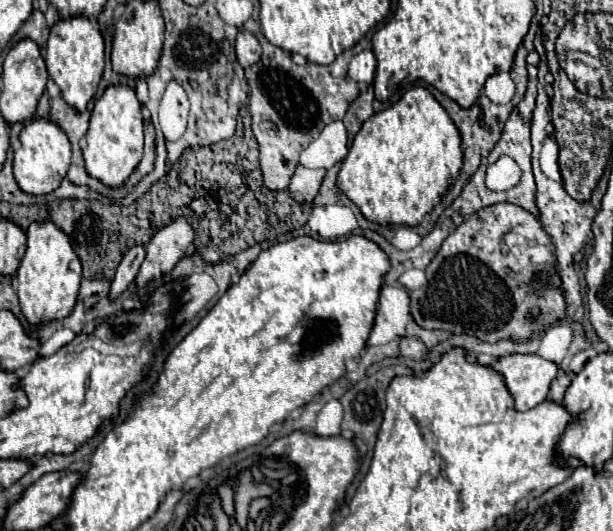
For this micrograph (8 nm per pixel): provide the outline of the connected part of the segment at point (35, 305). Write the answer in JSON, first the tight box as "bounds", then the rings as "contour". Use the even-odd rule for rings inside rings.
{"bounds":[16,222,82,330],"contour":[[[52,222],[30,224],[28,248],[16,272],[18,302],[30,328],[36,330],[38,324],[48,324],[52,320],[62,320],[70,316],[76,304],[80,282],[82,282],[82,266],[68,238],[64,238],[64,234],[60,234],[60,230],[52,226]]]}

